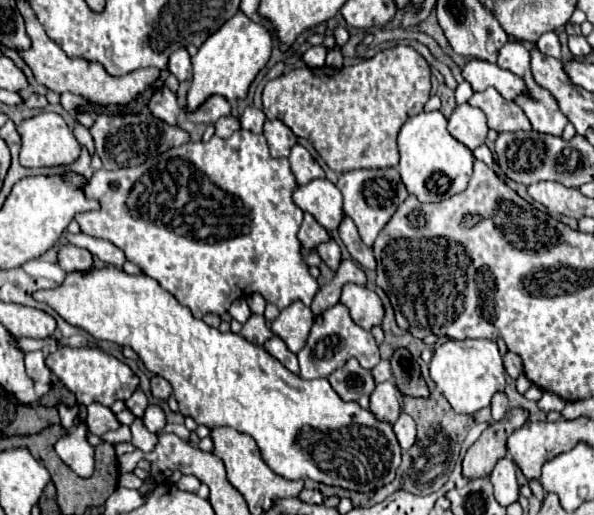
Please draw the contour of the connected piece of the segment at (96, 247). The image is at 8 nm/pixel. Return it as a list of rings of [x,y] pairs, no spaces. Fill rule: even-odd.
[[[67,232],[65,238],[67,238],[71,244],[79,246],[79,248],[87,248],[91,254],[99,256],[99,258],[101,258],[103,262],[107,262],[107,264],[113,264],[113,266],[121,268],[123,262],[125,262],[125,254],[123,254],[115,244],[111,244],[111,242],[107,242],[107,240],[99,240],[99,238],[87,236],[87,234],[83,234],[83,232],[79,232],[79,234],[69,234],[69,232]]]

